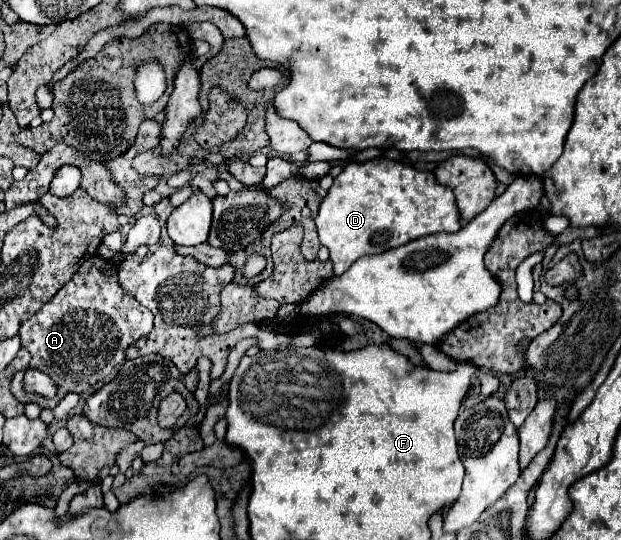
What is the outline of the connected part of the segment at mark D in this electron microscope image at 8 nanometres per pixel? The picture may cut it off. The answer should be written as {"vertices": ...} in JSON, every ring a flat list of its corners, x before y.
{"vertices":[[377,158,365,164,347,164,319,206,315,218,319,242,329,248,333,271,341,275,349,266,371,254,403,246,415,238,461,228,455,196,441,186,433,172,421,172,409,162]]}

